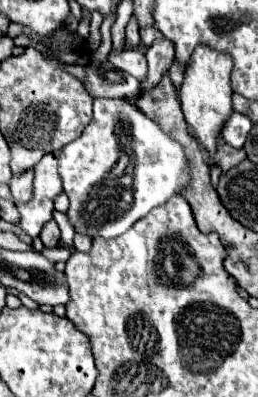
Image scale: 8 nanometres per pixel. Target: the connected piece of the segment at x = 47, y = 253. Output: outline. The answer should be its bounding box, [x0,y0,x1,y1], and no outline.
[40,247,71,263]

